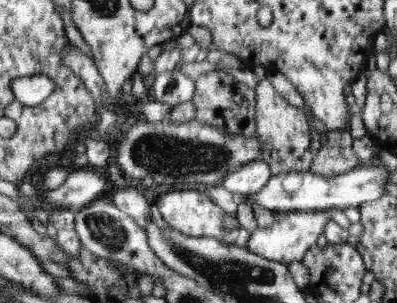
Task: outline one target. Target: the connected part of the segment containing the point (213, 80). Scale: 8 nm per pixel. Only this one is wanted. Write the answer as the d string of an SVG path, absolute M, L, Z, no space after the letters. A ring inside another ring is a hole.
M211 71L202 73L195 82L195 104L194 120L205 127L214 127L220 132L252 138L256 135L257 120L255 118L255 90L241 82L235 77L223 71Z

